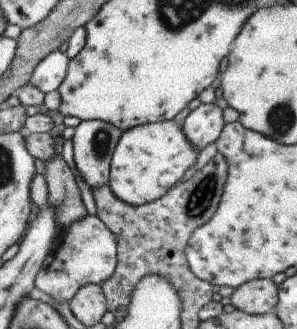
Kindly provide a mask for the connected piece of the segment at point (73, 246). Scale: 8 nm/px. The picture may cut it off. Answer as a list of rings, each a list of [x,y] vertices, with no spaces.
[[[86,213],[82,219],[71,223],[57,238],[58,245],[49,250],[49,254],[43,259],[42,267],[33,281],[33,286],[47,294],[53,301],[68,302],[82,286],[91,283],[99,286],[113,274],[116,265],[117,243],[110,230],[96,216]]]

